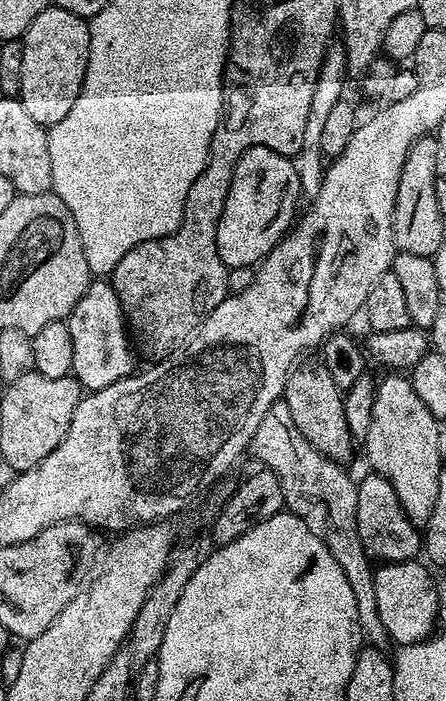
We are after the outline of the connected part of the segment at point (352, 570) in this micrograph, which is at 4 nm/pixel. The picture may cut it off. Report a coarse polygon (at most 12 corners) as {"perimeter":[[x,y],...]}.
{"perimeter":[[282,398],[248,448],[285,509],[324,506],[322,539],[354,590],[361,637],[387,649],[357,483],[306,442]]}

